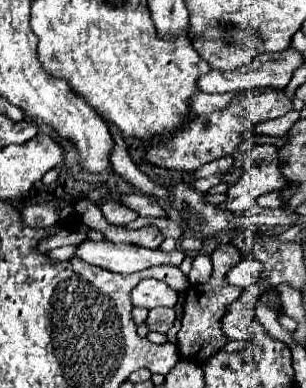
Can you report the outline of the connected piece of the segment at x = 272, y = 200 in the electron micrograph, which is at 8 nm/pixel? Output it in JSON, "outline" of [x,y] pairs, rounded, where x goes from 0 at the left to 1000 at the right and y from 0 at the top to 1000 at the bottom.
{"outline":[[[876,497],[876,503],[863,503],[863,508],[850,508],[843,518],[837,518],[850,534],[882,534],[882,539],[908,539],[908,534],[922,534],[935,518],[922,518],[915,513],[915,497]]]}

